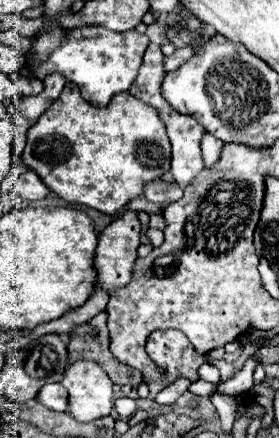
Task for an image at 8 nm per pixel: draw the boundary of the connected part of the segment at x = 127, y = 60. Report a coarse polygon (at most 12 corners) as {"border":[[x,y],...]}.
{"border":[[80,26],[38,60],[86,102],[106,106],[138,76],[150,40]]}

